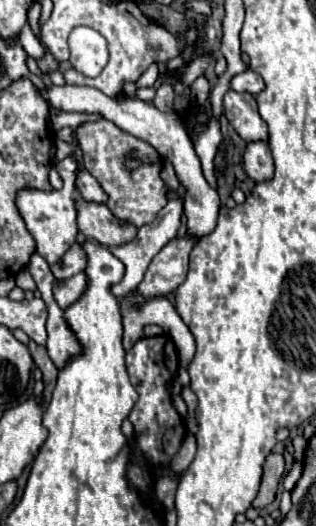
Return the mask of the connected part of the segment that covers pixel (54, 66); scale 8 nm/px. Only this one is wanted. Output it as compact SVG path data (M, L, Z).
M48 49L44 51L44 57L38 59L38 67L40 67L42 75L46 75L46 77L54 71L66 71L66 63L56 61L56 57L52 57L52 53L48 53Z

